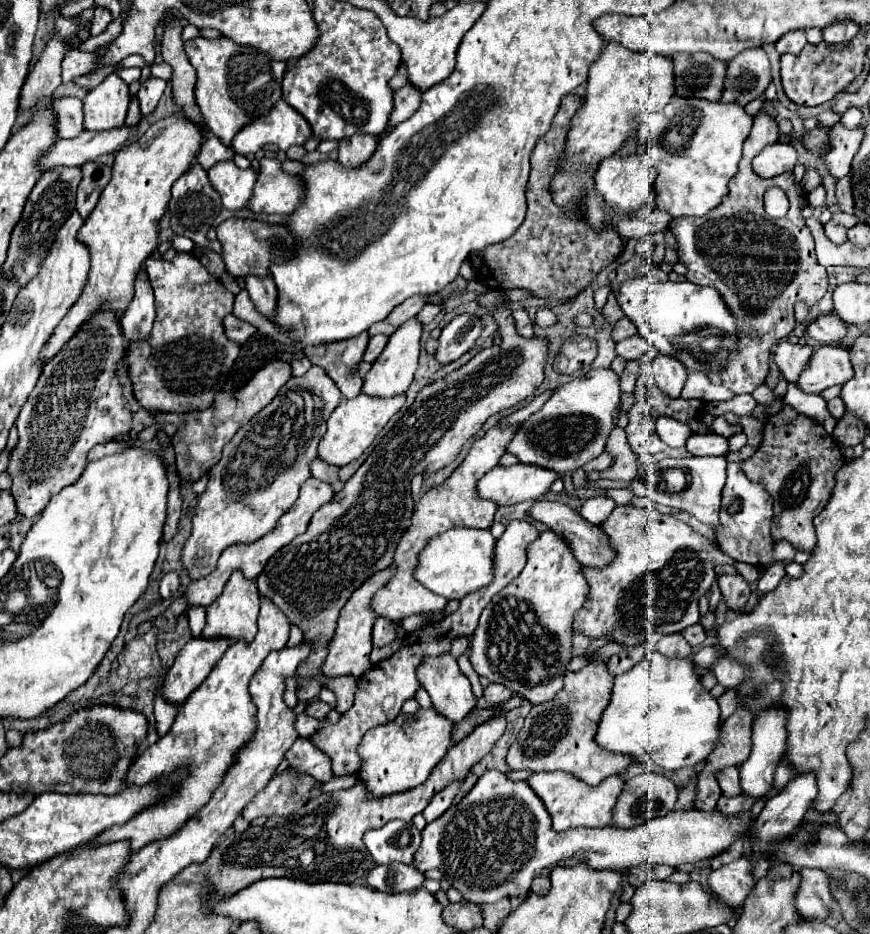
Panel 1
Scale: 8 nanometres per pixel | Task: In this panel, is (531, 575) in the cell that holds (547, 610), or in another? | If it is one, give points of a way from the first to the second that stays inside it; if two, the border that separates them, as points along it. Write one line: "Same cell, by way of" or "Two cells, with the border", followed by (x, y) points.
Same cell, by way of (535, 594)

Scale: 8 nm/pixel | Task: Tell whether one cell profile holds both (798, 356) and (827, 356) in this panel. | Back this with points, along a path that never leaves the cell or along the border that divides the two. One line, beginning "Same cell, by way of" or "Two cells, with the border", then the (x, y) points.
Two cells, with the border (794, 382), (794, 380), (797, 380), (798, 376), (801, 375), (801, 373), (806, 369), (806, 364), (809, 364), (809, 359), (812, 357), (814, 349)

